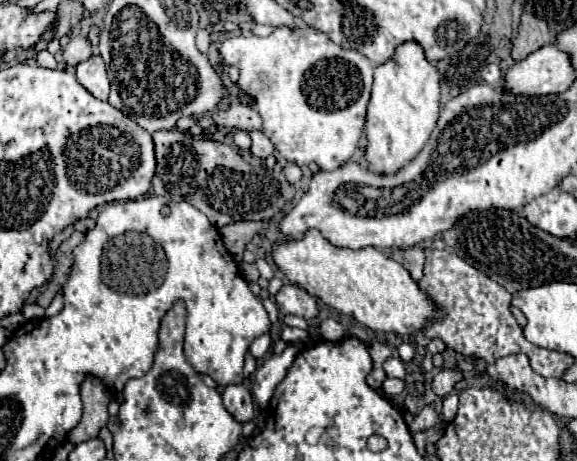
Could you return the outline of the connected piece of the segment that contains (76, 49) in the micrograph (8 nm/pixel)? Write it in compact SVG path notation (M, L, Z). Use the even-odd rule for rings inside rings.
M71 38L71 42L63 48L63 60L65 64L79 64L91 56L91 42L87 38Z

